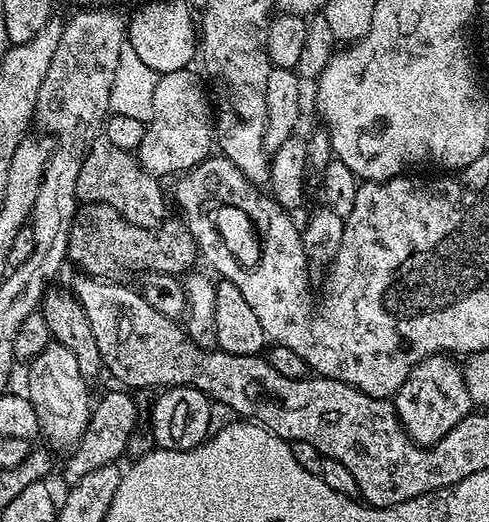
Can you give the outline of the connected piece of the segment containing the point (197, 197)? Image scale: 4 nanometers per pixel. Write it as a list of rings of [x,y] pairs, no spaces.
[[[216,153],[181,174],[175,181],[177,181],[176,199],[180,202],[181,209],[184,210],[183,218],[186,220],[187,226],[192,229],[196,229],[196,226],[201,227],[200,233],[198,231],[199,254],[201,256],[214,254],[216,247],[218,249],[221,246],[220,233],[215,228],[213,219],[217,206],[236,206],[238,209],[245,210],[250,187],[248,179],[230,160]]]

